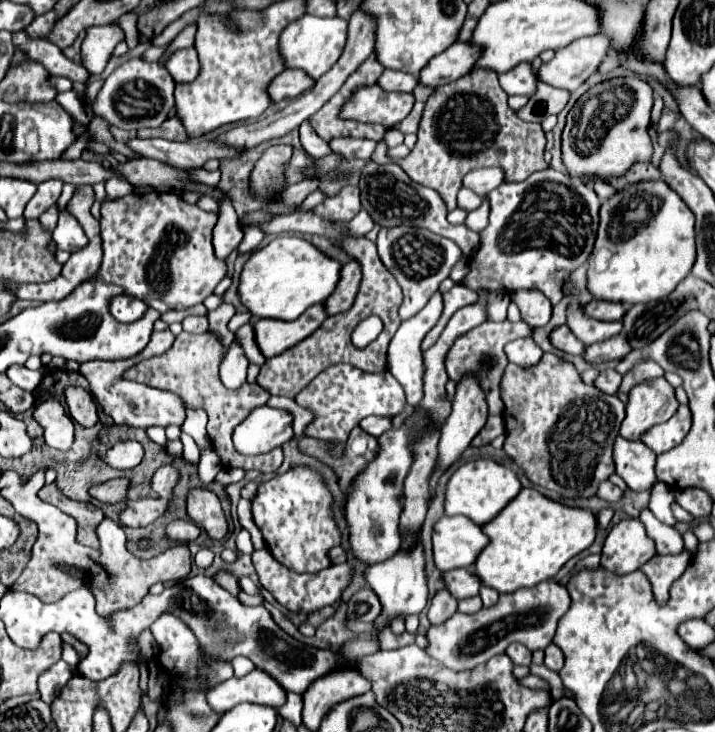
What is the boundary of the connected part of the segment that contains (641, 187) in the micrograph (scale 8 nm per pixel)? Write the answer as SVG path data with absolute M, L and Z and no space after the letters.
M643 181L621 189L617 195L601 203L601 225L595 241L595 249L587 263L587 289L597 301L621 301L627 307L635 303L649 303L667 297L679 281L683 281L695 261L695 219L687 209L683 199L669 189L669 185L659 181Z

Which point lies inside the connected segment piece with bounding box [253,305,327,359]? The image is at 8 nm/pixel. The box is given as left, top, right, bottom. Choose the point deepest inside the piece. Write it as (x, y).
(273, 337)

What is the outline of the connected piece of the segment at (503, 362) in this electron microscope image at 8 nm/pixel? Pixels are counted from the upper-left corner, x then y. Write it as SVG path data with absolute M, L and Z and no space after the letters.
M509 319L499 321L499 323L485 321L479 327L471 329L469 333L457 337L457 341L453 343L453 347L447 353L445 367L447 367L447 373L453 381L459 381L463 377L463 373L467 373L467 371L473 371L481 379L481 385L487 393L487 403L489 403L491 415L501 415L505 411L505 403L501 401L501 377L507 367L507 355L503 351L503 347L509 341L519 339L519 337L531 337L531 327L523 321L519 321L519 323L513 323Z

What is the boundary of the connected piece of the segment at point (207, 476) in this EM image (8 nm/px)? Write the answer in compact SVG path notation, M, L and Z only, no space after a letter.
M209 447L207 451L201 451L201 461L199 461L199 479L203 485L209 485L215 475L221 469L221 461L217 457L217 453Z

